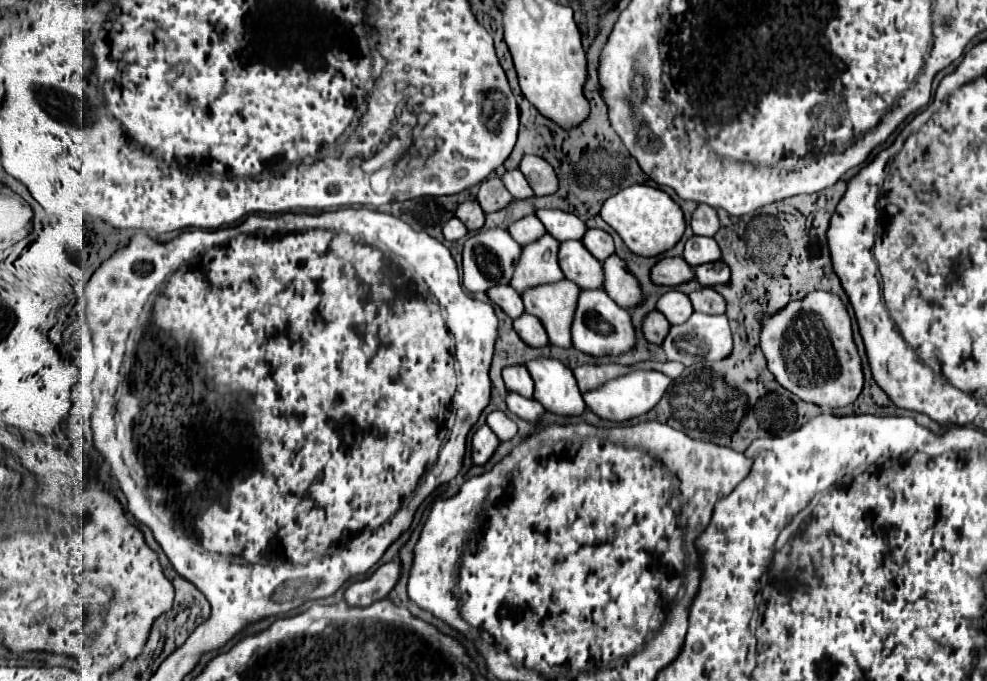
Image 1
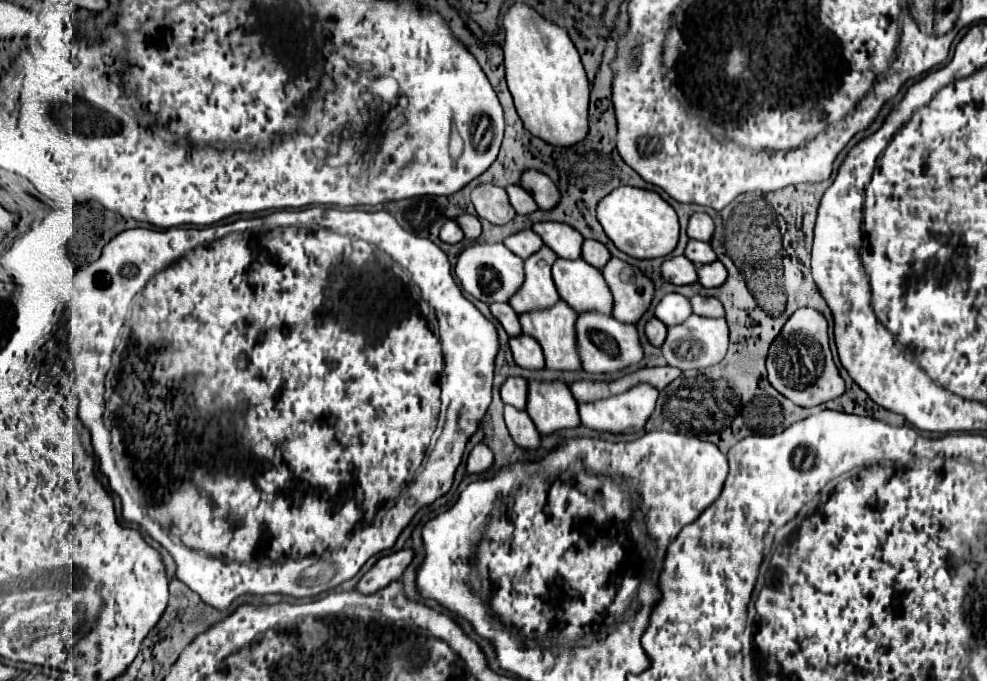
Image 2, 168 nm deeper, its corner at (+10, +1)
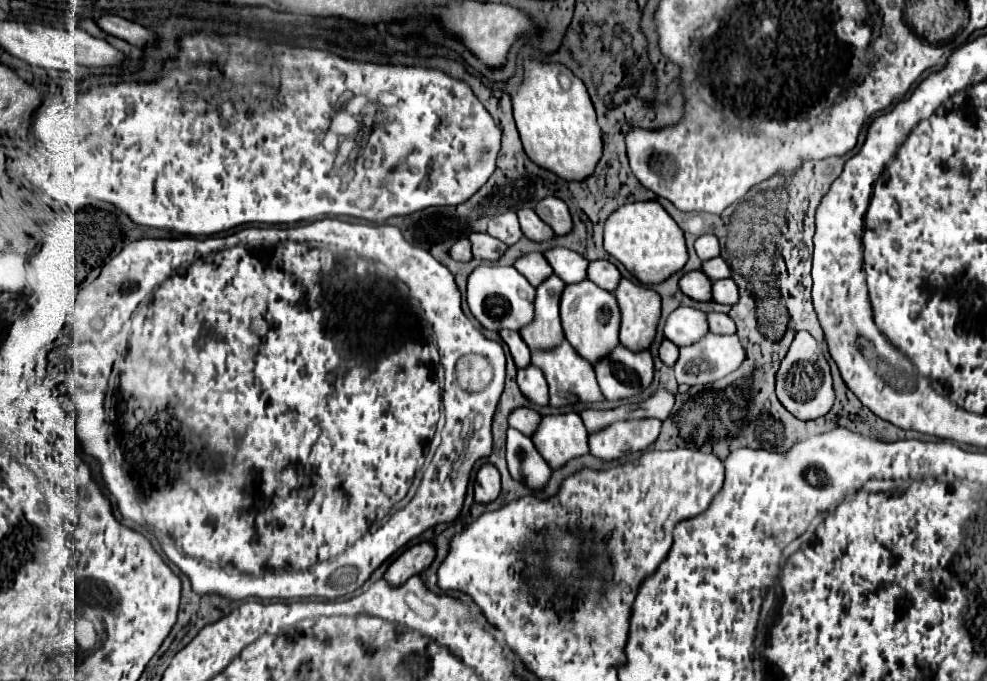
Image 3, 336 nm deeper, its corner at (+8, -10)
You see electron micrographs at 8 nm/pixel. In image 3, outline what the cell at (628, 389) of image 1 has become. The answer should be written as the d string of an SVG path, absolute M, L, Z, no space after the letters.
M657 419L613 423L613 425L609 425L609 429L603 429L589 437L591 455L597 459L603 459L603 461L613 461L613 459L623 457L623 453L629 453L629 451L645 451L649 445L653 445L657 441L659 431L661 431L661 421L657 421Z

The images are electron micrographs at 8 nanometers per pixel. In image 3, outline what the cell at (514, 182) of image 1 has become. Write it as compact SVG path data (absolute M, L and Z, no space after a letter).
M521 209L517 211L519 215L519 223L521 223L521 231L527 239L535 241L535 243L543 243L555 237L555 233L537 217L537 213L533 209Z

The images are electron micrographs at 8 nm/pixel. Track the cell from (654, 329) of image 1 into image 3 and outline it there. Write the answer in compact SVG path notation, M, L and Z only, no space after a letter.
M665 339L665 341L661 343L661 347L659 347L659 357L661 357L661 361L663 361L665 365L673 367L673 365L677 363L677 359L679 359L679 347Z

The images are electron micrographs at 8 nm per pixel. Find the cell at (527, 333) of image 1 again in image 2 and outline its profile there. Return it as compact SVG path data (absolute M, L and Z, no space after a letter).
M519 334L519 336L511 336L509 340L511 352L515 362L521 368L529 368L529 370L539 370L545 366L543 360L543 350L539 346L539 342L527 334Z

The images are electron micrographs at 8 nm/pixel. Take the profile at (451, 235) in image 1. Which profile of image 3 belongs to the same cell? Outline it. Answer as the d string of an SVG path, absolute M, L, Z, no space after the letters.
M461 239L459 243L455 243L451 247L451 257L455 261L471 261L473 255L471 255L471 241L469 239Z

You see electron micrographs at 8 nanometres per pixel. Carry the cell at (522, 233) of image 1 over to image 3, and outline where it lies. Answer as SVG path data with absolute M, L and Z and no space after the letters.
M529 253L521 259L517 259L515 263L515 269L533 285L533 287L539 287L553 271L547 263L547 259L541 255L541 253Z

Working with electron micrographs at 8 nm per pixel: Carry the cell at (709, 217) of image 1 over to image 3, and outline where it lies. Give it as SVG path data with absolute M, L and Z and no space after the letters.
M701 235L701 237L695 241L695 251L697 251L697 255L699 255L701 261L719 257L719 253L721 253L719 239L717 239L715 235Z

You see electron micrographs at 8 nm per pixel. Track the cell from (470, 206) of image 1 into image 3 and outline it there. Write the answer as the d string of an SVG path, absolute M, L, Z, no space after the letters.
M473 233L473 235L469 235L469 241L473 243L473 257L481 259L481 261L497 261L507 251L505 243L493 239L487 233Z

